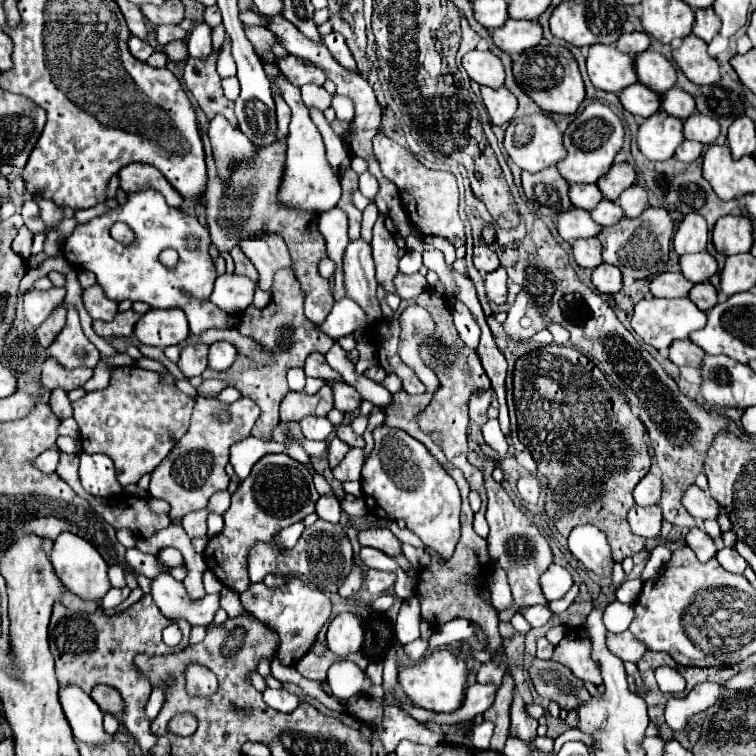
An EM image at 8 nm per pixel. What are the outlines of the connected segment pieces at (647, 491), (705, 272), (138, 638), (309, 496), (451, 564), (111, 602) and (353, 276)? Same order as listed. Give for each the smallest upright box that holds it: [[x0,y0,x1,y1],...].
[[634,473,662,507],[680,253,718,283],[50,595,190,751],[202,453,320,593],[416,465,502,657],[102,587,130,609],[344,239,382,327]]

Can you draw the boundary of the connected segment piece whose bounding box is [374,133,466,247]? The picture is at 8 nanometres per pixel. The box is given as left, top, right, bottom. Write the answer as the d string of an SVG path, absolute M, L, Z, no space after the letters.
M378 133L374 137L374 155L380 161L384 177L388 177L400 191L402 205L408 213L410 223L420 231L420 235L438 235L448 239L454 247L464 245L464 225L458 215L458 183L448 171L434 171L424 167L412 151L398 145L390 137Z

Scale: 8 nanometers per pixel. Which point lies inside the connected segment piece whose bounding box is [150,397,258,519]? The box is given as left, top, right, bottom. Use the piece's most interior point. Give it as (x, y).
(194, 471)

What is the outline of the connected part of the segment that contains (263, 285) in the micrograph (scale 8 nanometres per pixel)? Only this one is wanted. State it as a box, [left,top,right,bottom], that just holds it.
[240,233,292,291]

